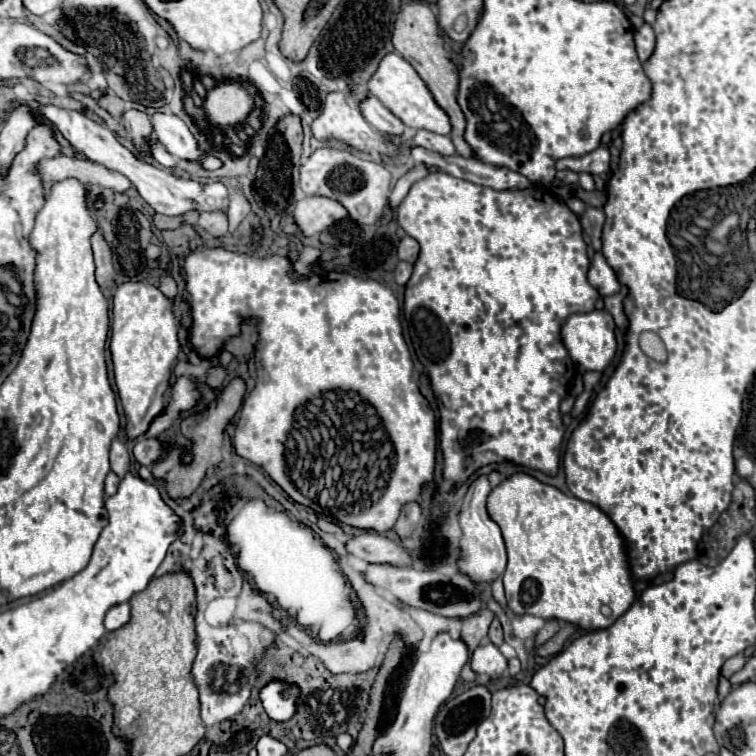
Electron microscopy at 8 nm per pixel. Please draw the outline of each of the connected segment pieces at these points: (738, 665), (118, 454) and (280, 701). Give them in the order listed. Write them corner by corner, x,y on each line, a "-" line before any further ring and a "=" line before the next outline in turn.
740,653
740,655
734,655
734,657
730,657
724,665
722,665
722,675
724,677
730,677
730,675
734,675
736,671
740,671
742,667
744,667
744,663
746,663
746,657
=
114,439
112,441
112,449
110,449
110,467
112,471
122,479
128,469
130,469
130,455
128,455
128,449
122,441
=
274,679
260,689
258,697
262,701
266,715
278,723
284,723
292,719
296,713
296,701
300,697
300,689
296,685

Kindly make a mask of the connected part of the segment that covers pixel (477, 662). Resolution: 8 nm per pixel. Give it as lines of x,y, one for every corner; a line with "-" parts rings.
488,643
484,647
478,647
472,653
470,665
472,665
472,669
474,669
476,675
486,675
492,681
496,681
504,673
504,669
508,667
508,661
504,659
504,655
498,651
496,645

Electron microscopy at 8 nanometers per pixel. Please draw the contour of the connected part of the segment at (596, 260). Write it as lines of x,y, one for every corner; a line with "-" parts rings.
596,251
590,259
590,267
588,267
588,281
594,289
598,289
598,293
604,295
614,295
620,291
620,283
616,279
616,273
610,269
610,265
606,263
606,259
602,257
600,251

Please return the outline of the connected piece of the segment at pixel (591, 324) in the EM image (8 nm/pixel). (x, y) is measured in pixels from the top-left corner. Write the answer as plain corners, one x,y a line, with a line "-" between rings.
604,309
602,311
590,311
584,315
576,313
576,315
570,315
566,319
566,323
562,325
560,337
562,337
562,343
566,345
572,361
578,365
580,371
604,371
608,367
608,363
616,355
614,327
616,327
614,319

